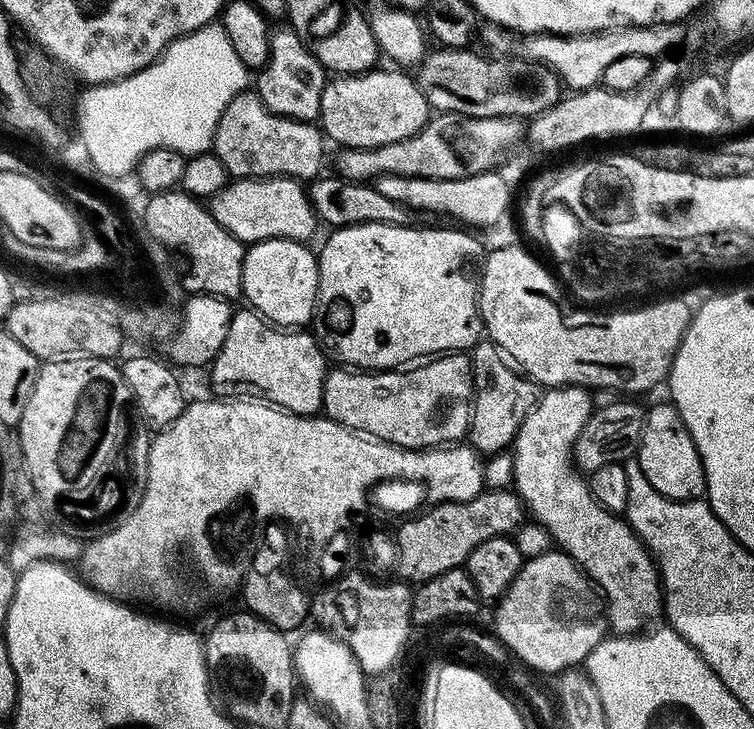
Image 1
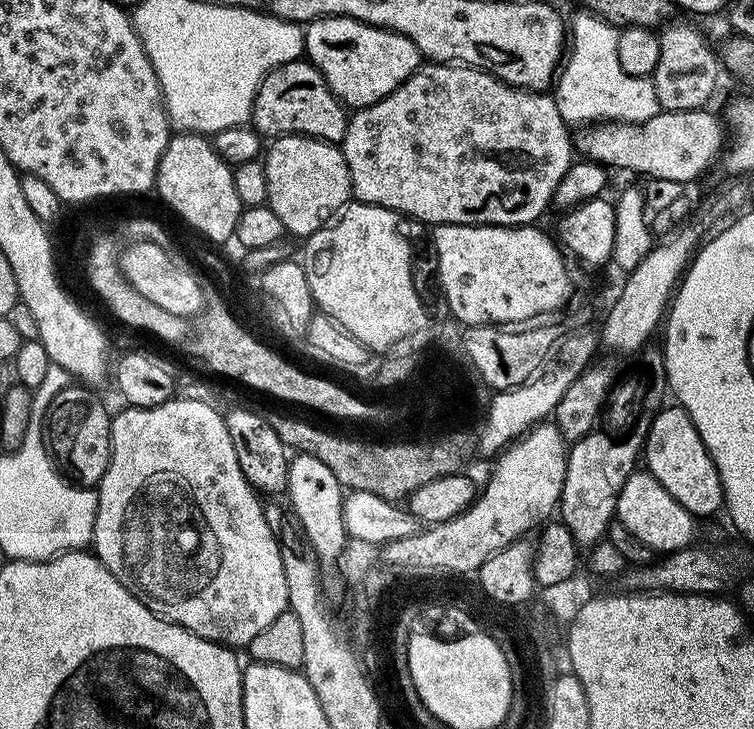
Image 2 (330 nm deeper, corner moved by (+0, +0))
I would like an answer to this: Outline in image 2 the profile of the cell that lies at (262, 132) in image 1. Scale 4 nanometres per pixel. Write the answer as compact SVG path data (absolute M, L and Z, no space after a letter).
M307 59L291 60L264 75L252 103L251 127L264 138L313 136L316 140L343 141L349 113L330 90L326 78Z

